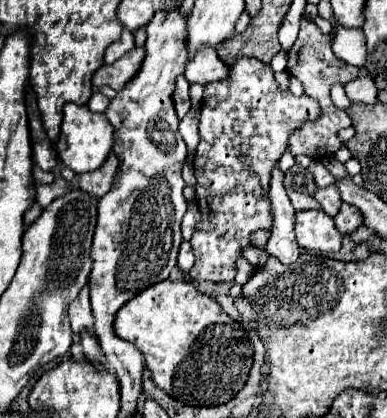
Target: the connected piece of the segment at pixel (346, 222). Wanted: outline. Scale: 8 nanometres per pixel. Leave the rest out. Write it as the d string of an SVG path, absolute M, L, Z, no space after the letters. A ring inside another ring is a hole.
M343 202L343 208L341 208L339 214L335 216L335 226L337 226L337 230L339 230L341 234L351 234L351 232L355 232L361 224L363 224L363 216L361 216L359 208Z

